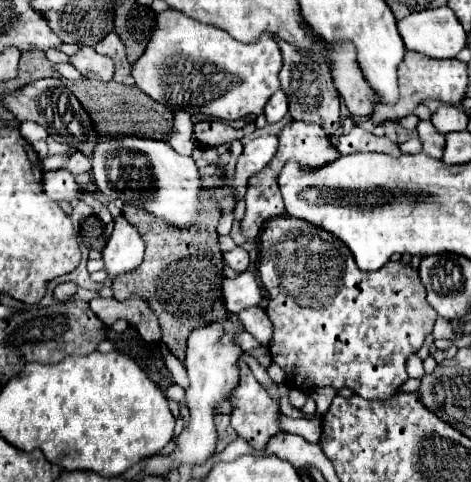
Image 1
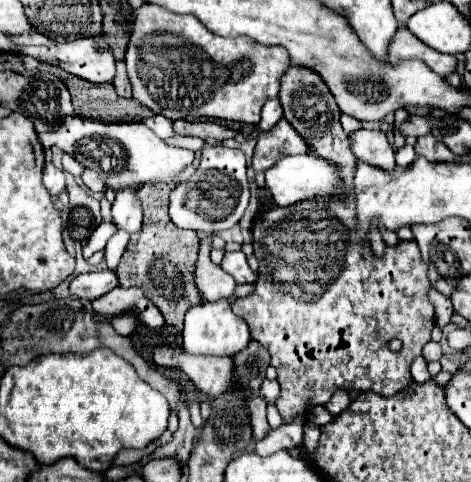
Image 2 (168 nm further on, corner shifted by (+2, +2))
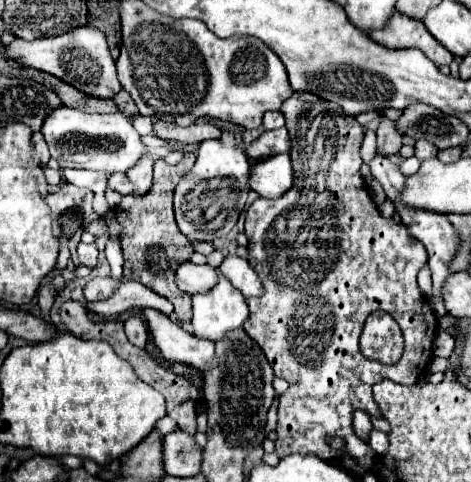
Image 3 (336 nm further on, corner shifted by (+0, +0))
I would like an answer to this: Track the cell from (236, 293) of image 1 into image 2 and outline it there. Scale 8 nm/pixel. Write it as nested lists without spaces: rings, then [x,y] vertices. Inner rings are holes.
[[[211,248],[199,250],[199,260],[197,260],[197,268],[195,268],[197,288],[203,296],[203,300],[209,300],[209,302],[215,302],[221,298],[231,298],[237,284],[227,272],[223,272],[221,266],[211,262],[209,250]]]

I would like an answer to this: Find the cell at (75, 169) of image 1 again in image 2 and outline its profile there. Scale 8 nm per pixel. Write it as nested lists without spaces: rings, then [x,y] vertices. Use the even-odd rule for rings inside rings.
[[[85,170],[81,180],[91,192],[107,192],[109,190],[109,186],[105,186],[105,180],[101,180],[101,176],[97,172],[93,172],[93,170]]]

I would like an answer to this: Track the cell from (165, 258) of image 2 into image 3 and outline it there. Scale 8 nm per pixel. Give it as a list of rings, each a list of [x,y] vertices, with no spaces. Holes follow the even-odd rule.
[[[185,154],[185,160],[177,166],[171,166],[165,160],[157,160],[155,172],[153,172],[153,188],[139,200],[125,196],[123,202],[119,204],[119,208],[115,210],[117,220],[125,228],[125,236],[121,238],[123,256],[125,256],[123,278],[137,280],[137,282],[145,284],[147,288],[151,288],[153,292],[161,294],[163,298],[169,298],[169,302],[175,306],[175,316],[177,316],[179,324],[185,324],[191,320],[191,296],[177,288],[175,270],[179,268],[179,264],[189,262],[189,258],[191,258],[191,254],[195,254],[195,250],[193,250],[191,240],[185,234],[181,234],[181,230],[177,228],[171,200],[173,200],[175,184],[179,182],[179,178],[185,172],[191,170],[193,164],[195,164],[193,154]]]

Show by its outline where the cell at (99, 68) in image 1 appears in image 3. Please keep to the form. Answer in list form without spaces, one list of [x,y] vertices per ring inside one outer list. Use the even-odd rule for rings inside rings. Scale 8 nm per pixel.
[[[83,26],[79,30],[71,30],[63,36],[55,38],[41,38],[41,40],[21,40],[15,38],[11,44],[7,44],[7,54],[19,62],[23,62],[29,68],[37,68],[43,72],[49,72],[63,82],[75,86],[77,90],[97,96],[97,98],[113,98],[119,90],[121,84],[117,80],[117,70],[115,70],[115,60],[109,52],[105,34],[97,28]]]

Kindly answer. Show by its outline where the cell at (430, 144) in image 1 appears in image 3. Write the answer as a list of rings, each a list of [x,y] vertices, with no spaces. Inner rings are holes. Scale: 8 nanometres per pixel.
[[[417,140],[415,142],[415,156],[419,158],[419,160],[427,160],[427,158],[431,158],[431,156],[437,156],[437,146],[433,146],[431,142],[427,142],[427,140]]]

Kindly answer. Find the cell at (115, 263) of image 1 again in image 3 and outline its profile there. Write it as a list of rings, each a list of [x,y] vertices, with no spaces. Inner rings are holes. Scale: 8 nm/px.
[[[143,158],[143,162],[139,162],[139,166],[135,166],[135,170],[127,172],[127,178],[135,186],[135,194],[131,194],[133,198],[141,198],[151,190],[151,174],[153,174],[151,158]]]

